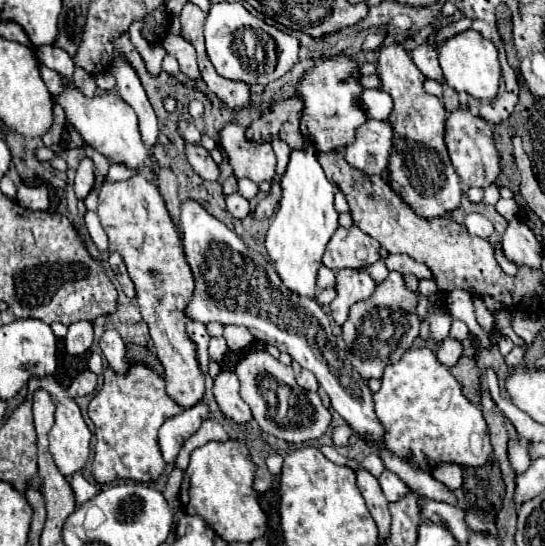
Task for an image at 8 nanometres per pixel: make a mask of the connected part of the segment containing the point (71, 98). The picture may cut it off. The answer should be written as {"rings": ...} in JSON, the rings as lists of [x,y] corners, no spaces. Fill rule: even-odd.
{"rings":[[[40,65],[40,77],[46,83],[54,101],[64,109],[66,123],[72,125],[80,133],[80,137],[84,139],[86,145],[90,145],[92,149],[102,153],[108,161],[122,163],[122,165],[126,165],[130,169],[136,169],[140,173],[148,169],[152,173],[152,179],[156,179],[158,169],[160,169],[158,161],[152,157],[150,149],[142,143],[140,129],[138,129],[138,117],[136,117],[134,109],[124,103],[122,97],[118,97],[114,93],[86,97],[78,91],[78,87],[72,81],[64,79],[58,71],[48,69],[44,65]]]}

